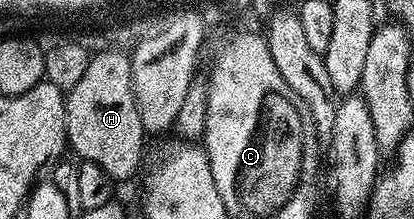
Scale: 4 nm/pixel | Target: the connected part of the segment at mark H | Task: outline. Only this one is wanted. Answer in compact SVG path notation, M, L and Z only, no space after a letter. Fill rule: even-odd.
M126 51L115 52L97 52L94 53L89 62L89 66L85 70L85 78L81 78L81 82L77 82L77 86L73 86L73 90L66 93L67 109L65 110L65 126L67 127L67 142L70 151L75 151L79 155L80 161L88 160L97 166L101 166L101 170L105 170L105 174L109 174L111 179L116 182L127 180L139 168L139 163L143 160L143 139L145 133L141 126L141 114L137 114L137 102L135 101L135 91L131 89L131 58Z

